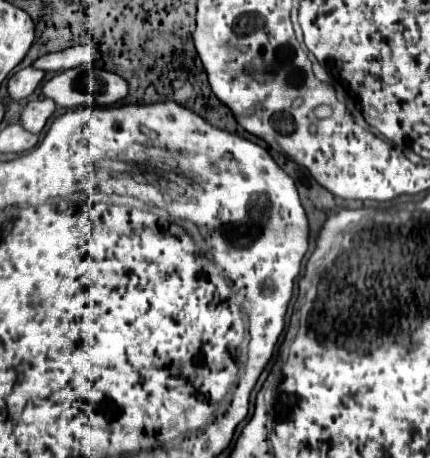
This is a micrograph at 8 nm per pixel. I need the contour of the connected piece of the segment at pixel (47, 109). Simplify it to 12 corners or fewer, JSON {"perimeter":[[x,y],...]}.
{"perimeter":[[51,99],[29,101],[21,125],[39,133],[53,111]]}

